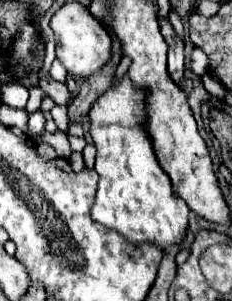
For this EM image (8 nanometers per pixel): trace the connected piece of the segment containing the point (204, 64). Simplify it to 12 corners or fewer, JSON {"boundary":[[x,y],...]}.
{"boundary":[[193,49],[193,71],[205,75],[209,57],[203,49]]}

